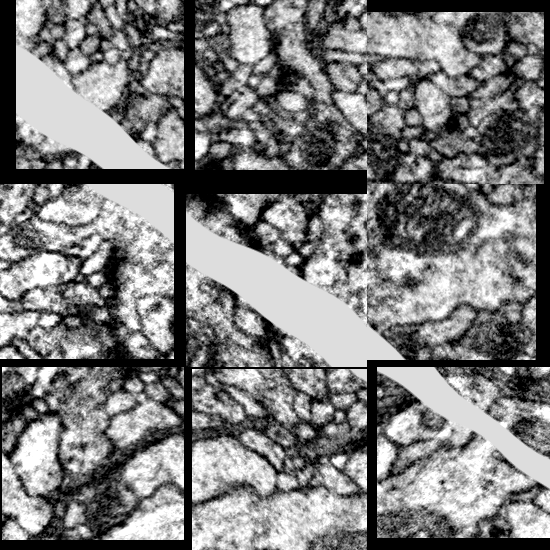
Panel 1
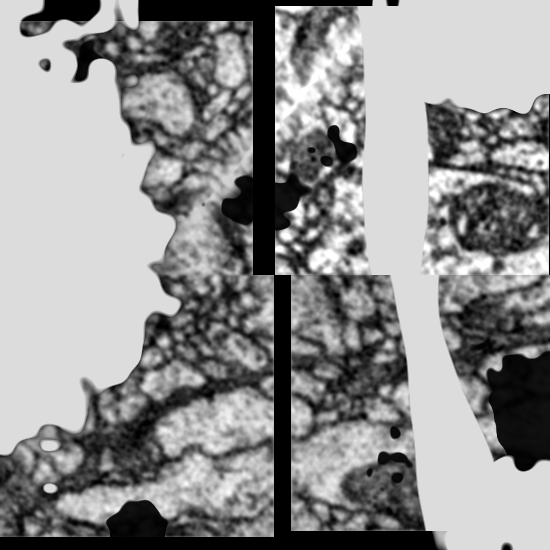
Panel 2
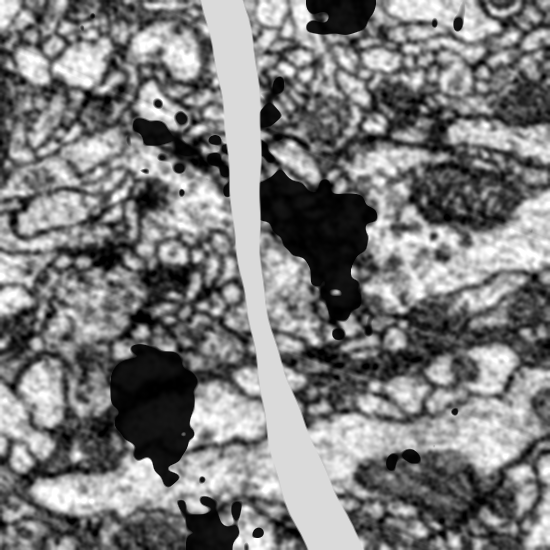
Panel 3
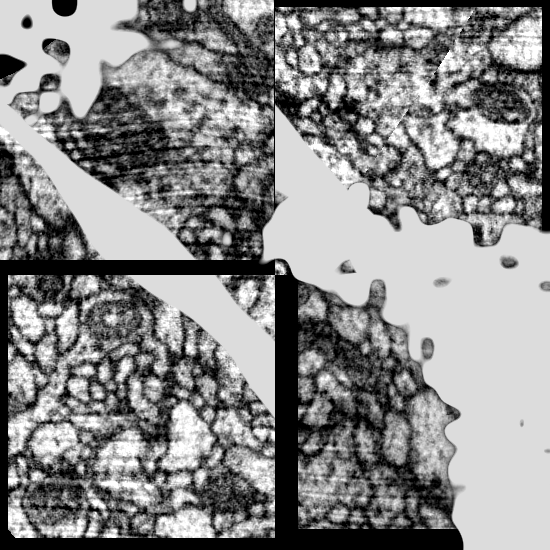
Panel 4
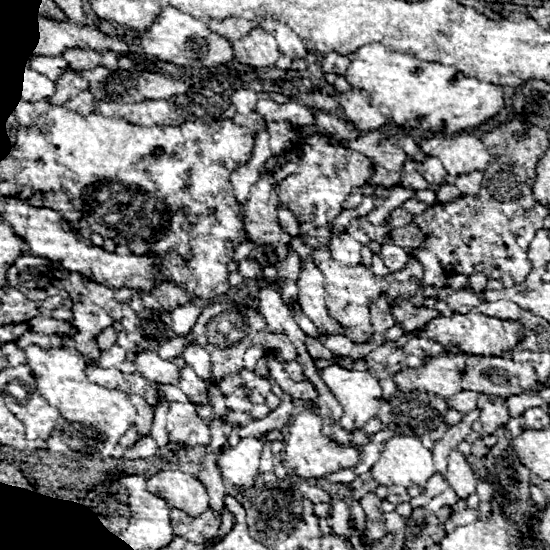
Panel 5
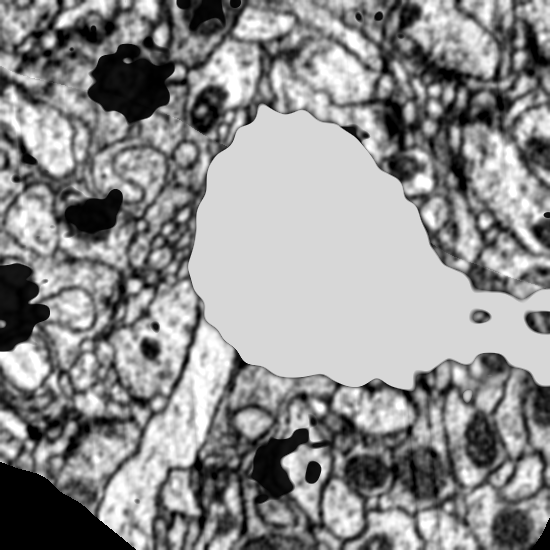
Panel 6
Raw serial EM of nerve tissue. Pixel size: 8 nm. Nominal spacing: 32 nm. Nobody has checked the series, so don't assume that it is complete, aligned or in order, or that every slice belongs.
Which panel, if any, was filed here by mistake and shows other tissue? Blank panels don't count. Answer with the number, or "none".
6

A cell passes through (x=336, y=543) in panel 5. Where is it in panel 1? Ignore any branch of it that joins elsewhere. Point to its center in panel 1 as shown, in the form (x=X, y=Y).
(x=147, y=3)

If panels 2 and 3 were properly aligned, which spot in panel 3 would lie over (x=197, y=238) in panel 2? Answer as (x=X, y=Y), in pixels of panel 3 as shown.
(x=197, y=199)

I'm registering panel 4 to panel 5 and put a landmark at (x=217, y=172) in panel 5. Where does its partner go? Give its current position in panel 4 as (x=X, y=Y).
(x=226, y=136)

